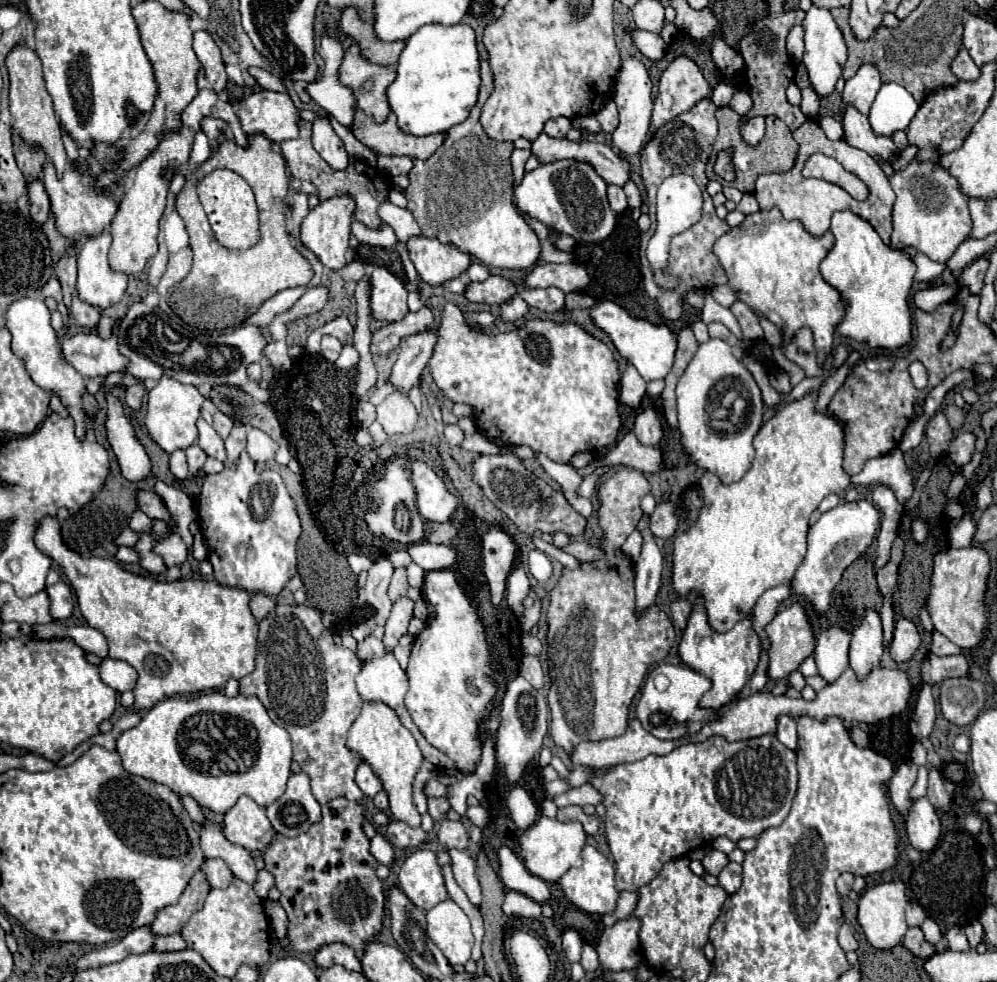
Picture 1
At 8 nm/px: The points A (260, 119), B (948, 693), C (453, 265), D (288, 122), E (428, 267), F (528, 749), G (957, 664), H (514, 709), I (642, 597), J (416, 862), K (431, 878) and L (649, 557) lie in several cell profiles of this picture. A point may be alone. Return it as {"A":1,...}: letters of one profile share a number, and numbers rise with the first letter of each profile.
{"A":1,"B":2,"C":3,"D":1,"E":3,"F":4,"G":5,"H":4,"I":6,"J":7,"K":7,"L":6}

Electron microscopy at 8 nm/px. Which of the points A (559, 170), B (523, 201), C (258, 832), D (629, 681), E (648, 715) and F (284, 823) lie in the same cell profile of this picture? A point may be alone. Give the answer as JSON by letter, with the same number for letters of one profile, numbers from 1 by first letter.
{"A":1,"B":1,"C":2,"D":3,"E":4,"F":5}

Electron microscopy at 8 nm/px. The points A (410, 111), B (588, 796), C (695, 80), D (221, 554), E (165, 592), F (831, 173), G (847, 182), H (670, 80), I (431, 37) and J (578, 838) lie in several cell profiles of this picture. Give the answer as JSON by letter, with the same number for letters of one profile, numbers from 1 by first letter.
{"A":1,"B":2,"C":3,"D":4,"E":5,"F":6,"G":6,"H":3,"I":1,"J":7}

